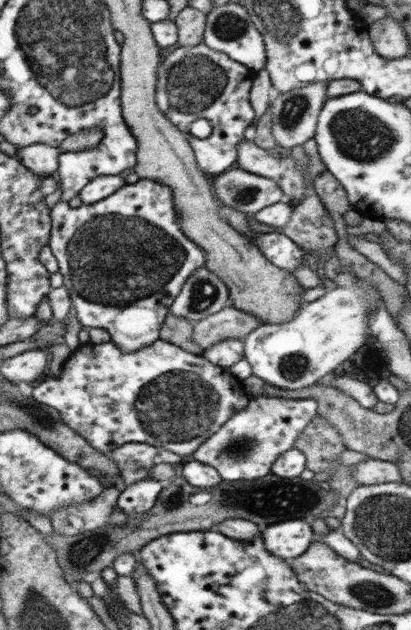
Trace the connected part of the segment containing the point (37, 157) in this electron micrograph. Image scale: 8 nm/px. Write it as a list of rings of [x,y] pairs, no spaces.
[[[33,144],[17,149],[17,158],[34,174],[55,175],[61,152],[47,144]]]

